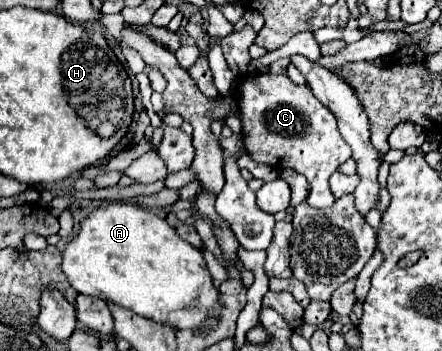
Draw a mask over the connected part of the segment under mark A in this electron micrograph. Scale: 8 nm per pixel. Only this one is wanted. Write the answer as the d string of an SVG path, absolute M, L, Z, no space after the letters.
M133 203L101 205L81 221L79 233L67 243L61 255L63 255L61 269L67 275L71 287L77 289L77 293L109 299L143 317L149 317L157 323L165 323L177 329L199 329L201 325L207 327L217 325L215 319L207 319L207 311L219 309L217 303L219 289L215 287L207 271L203 253L193 249L187 241L183 241L171 225L167 225L151 211L145 211Z

